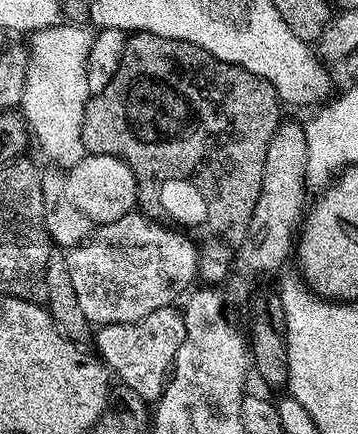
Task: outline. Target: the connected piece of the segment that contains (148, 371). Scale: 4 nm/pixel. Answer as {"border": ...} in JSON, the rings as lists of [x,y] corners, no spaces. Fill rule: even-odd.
{"border":[[[170,306],[155,310],[151,314],[147,314],[147,318],[136,320],[135,322],[100,325],[96,332],[97,348],[95,347],[95,352],[103,361],[106,369],[116,379],[118,376],[121,379],[120,383],[124,387],[130,388],[135,394],[143,397],[145,401],[156,402],[160,400],[161,396],[165,393],[165,386],[171,375],[175,354],[179,350],[179,346],[183,346],[183,338],[185,337],[184,315],[176,307]]]}

